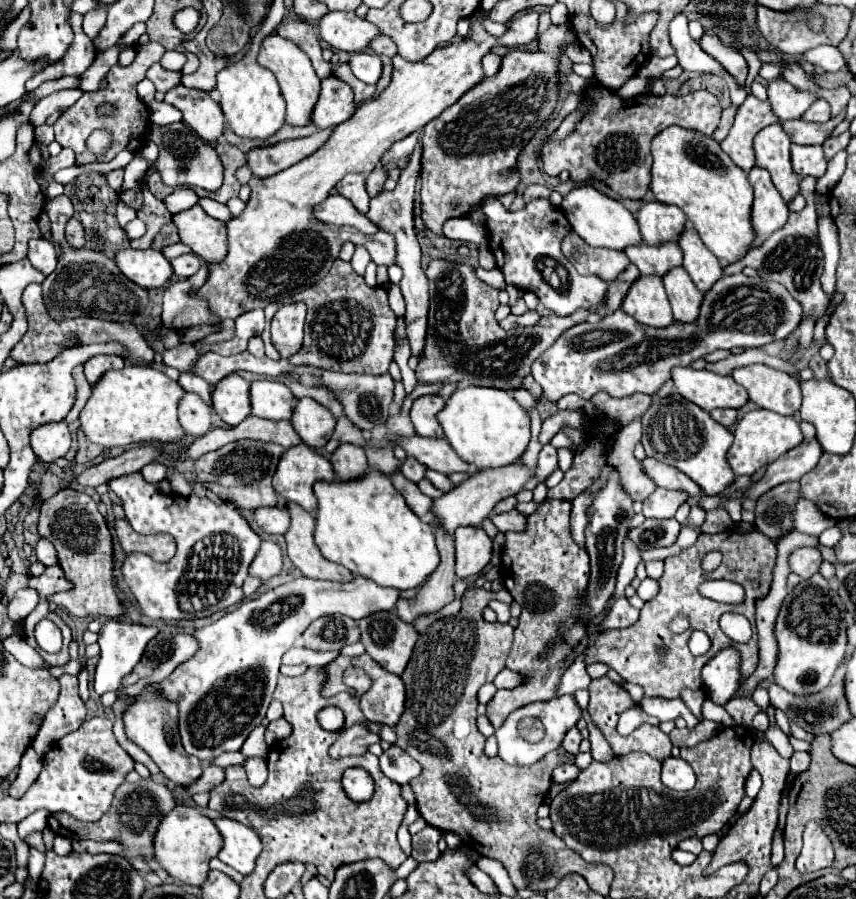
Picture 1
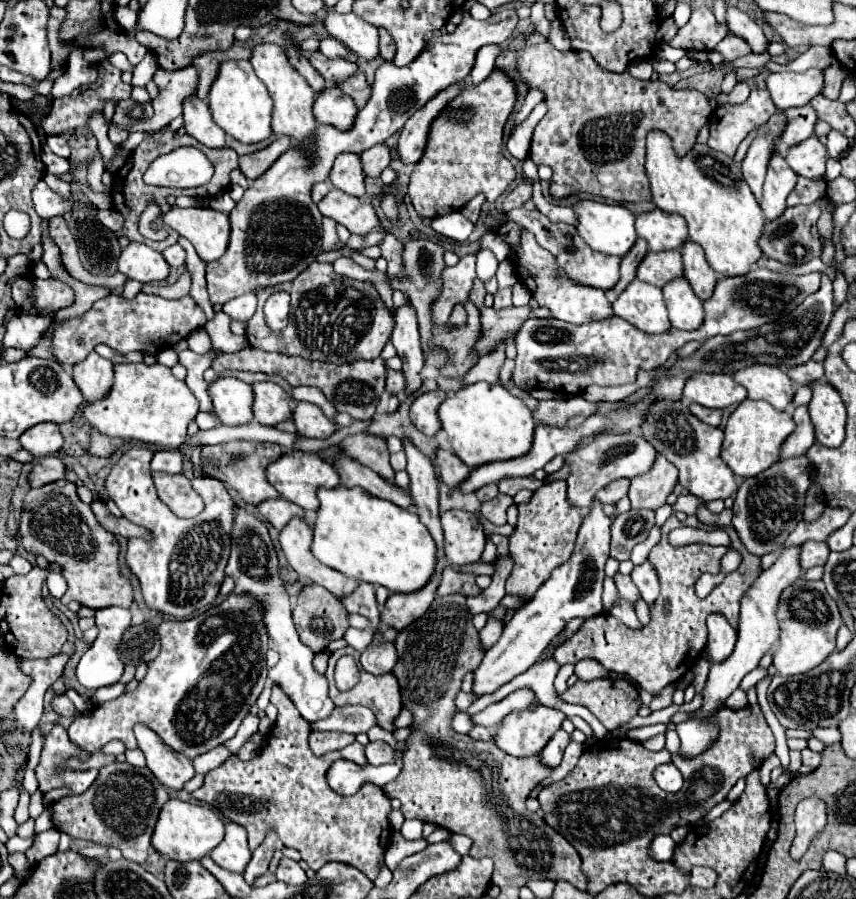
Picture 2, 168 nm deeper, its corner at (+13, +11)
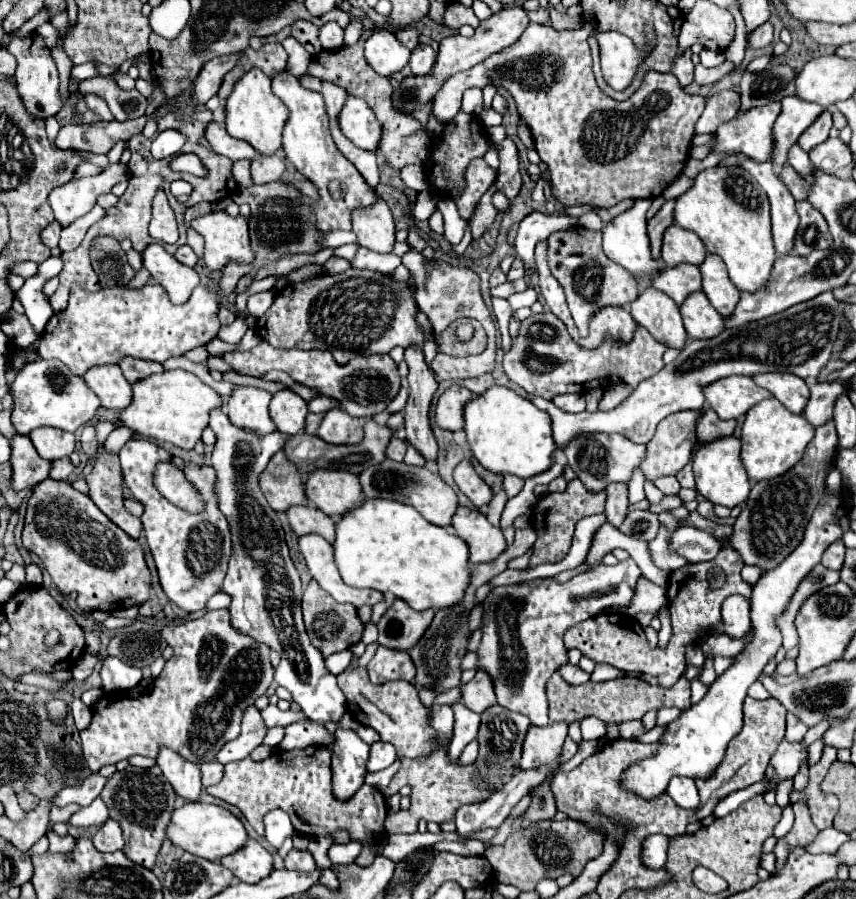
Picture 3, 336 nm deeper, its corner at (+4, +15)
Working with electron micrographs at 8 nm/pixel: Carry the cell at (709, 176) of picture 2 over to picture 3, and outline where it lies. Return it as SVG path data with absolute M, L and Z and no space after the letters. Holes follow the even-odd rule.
M716 165L700 171L692 187L676 197L674 221L694 231L706 245L708 253L724 259L732 283L740 291L756 291L766 285L772 263L776 259L774 241L770 233L770 205L766 193L742 167Z

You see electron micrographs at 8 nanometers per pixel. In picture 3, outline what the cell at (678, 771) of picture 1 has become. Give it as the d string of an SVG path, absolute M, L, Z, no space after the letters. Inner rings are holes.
M672 777L666 791L684 809L696 809L700 803L694 779L690 777Z

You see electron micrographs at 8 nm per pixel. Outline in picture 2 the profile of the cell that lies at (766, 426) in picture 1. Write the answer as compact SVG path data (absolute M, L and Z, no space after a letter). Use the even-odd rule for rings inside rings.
M745 399L729 417L721 449L723 461L739 477L755 477L769 469L781 457L781 445L795 431L795 421L787 411L777 411L767 401Z

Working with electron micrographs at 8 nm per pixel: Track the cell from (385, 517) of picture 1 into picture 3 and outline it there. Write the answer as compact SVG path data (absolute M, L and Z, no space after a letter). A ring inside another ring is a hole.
M364 499L362 505L350 509L350 513L342 515L336 521L336 541L334 547L334 561L344 579L344 583L352 587L368 587L382 593L392 593L404 599L412 609L424 611L428 607L440 609L450 607L462 601L464 589L470 583L470 561L468 561L468 547L466 543L448 533L444 527L436 527L428 523L414 507L402 505L398 501L386 499Z

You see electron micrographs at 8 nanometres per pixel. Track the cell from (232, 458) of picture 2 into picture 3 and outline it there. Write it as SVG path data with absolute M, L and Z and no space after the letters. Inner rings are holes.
M282 449L270 459L268 467L262 471L262 477L258 477L258 483L266 501L276 511L286 511L292 505L306 503L302 487L304 479L300 477L296 465L286 461L286 453L282 453Z

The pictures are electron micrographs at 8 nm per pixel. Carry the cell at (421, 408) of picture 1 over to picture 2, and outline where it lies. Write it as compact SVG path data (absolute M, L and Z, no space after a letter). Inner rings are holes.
M437 389L437 391L429 391L415 399L415 403L411 405L411 421L421 433L431 437L441 429L437 409L445 401L445 397L447 397L447 393Z

